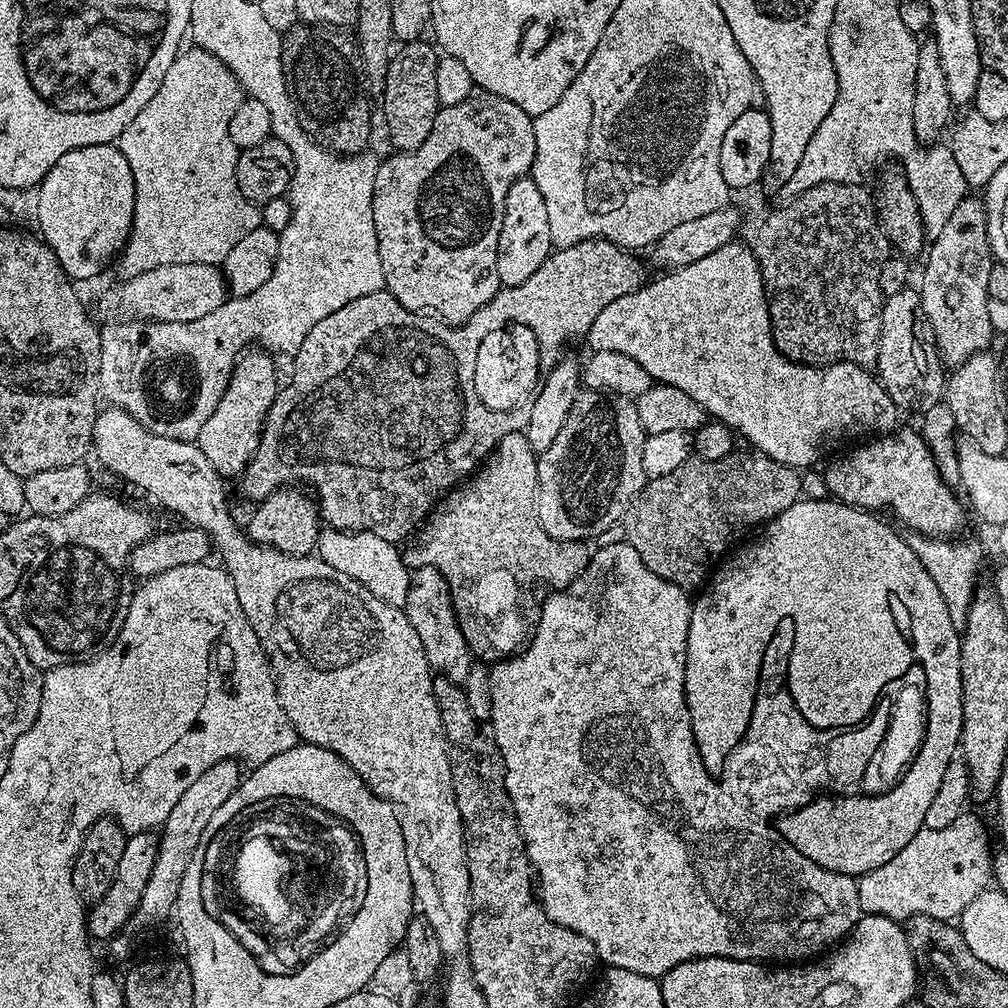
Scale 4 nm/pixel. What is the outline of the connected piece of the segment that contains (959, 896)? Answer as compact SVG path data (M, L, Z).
M965 814L954 818L954 822L950 822L950 826L942 826L942 830L930 830L929 828L923 827L919 832L914 834L914 838L910 838L910 842L906 842L903 850L898 854L894 854L894 858L890 858L890 862L886 862L882 866L878 866L874 870L870 870L859 877L858 902L860 903L860 911L870 916L885 916L897 922L906 922L911 916L929 916L935 920L945 922L955 921L966 910L966 906L970 906L970 902L974 902L974 898L978 898L978 894L989 887L990 881L993 879L993 855L994 848L988 845L988 828L976 816Z

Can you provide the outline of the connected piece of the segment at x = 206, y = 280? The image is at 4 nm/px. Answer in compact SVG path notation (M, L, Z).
M205 262L203 264L159 264L157 268L151 268L150 270L146 270L142 274L138 274L137 276L130 276L124 279L121 279L121 284L116 284L113 288L108 288L104 292L104 297L100 300L100 308L102 311L108 315L108 318L143 318L149 322L157 322L169 324L170 322L186 322L189 324L190 322L194 322L198 318L202 318L206 314L210 314L214 310L218 310L218 306L222 306L226 299L226 277L221 271L219 267L215 263Z

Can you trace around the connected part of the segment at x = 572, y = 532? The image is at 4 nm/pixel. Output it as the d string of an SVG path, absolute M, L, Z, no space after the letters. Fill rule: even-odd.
M581 390L574 398L574 406L570 406L570 414L566 414L566 422L562 422L562 430L558 430L558 438L550 442L545 452L539 453L536 462L536 516L546 534L556 540L588 542L591 536L602 535L615 520L617 523L646 483L642 464L645 435L642 422L638 422L638 410L629 397Z

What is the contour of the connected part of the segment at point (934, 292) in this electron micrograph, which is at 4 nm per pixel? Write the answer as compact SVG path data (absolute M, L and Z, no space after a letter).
M965 196L942 232L931 241L924 281L918 284L929 329L948 366L964 364L973 352L985 351L994 337L988 305L988 279L994 263L988 242L988 210L983 199L975 200L973 196Z

